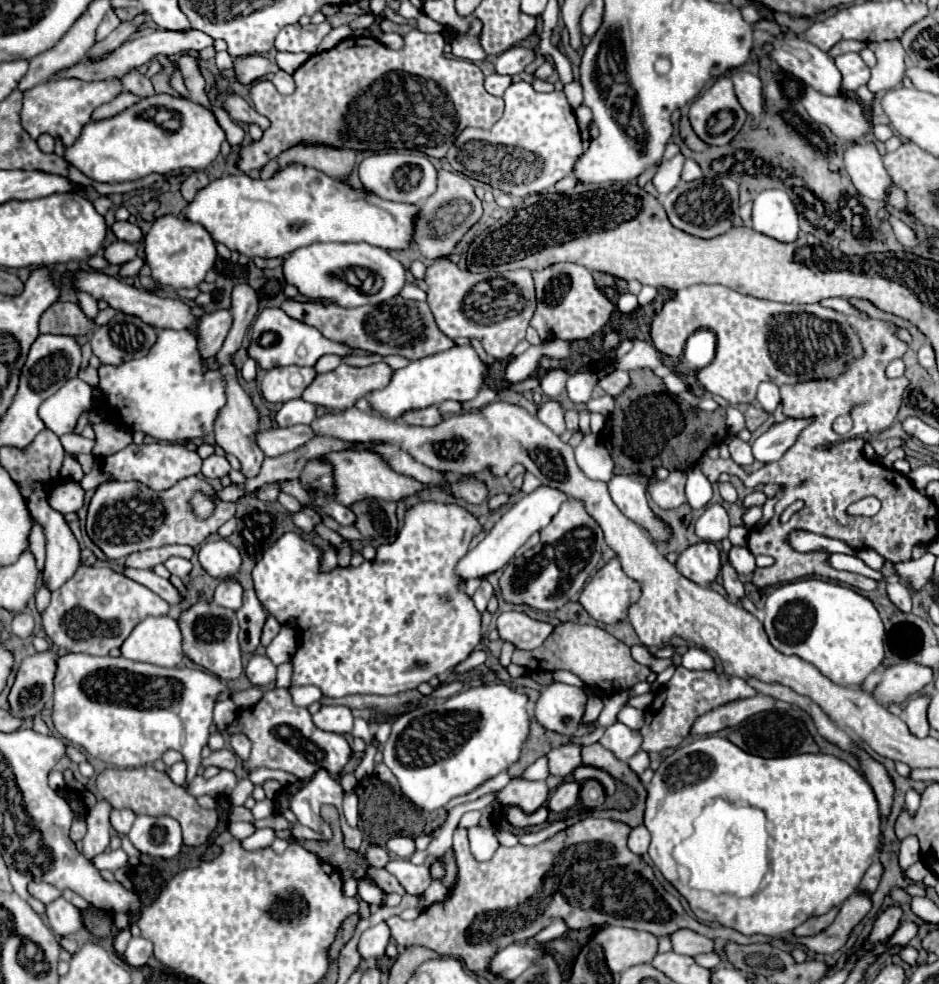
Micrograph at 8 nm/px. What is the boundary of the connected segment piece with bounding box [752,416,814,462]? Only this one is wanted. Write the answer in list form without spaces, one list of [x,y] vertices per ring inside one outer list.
[[[786,418],[784,422],[772,424],[754,444],[754,458],[760,462],[776,462],[780,460],[790,446],[796,444],[800,432],[810,426],[814,418]]]

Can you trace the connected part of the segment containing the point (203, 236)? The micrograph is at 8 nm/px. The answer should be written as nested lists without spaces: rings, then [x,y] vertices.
[[[164,214],[154,220],[150,232],[144,236],[144,256],[152,276],[160,284],[170,284],[174,288],[196,288],[214,266],[216,246],[204,226],[176,214]]]

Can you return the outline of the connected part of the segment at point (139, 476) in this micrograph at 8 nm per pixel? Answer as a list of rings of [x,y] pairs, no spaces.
[[[150,442],[150,444],[130,444],[116,454],[98,458],[102,472],[110,476],[110,480],[116,482],[140,482],[154,492],[162,492],[172,488],[182,478],[188,478],[192,474],[200,474],[202,458],[188,450],[184,444],[170,444],[170,442]]]

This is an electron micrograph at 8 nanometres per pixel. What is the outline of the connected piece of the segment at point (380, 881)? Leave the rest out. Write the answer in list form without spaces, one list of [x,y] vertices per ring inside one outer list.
[[[368,868],[366,870],[366,876],[376,882],[376,886],[380,886],[386,894],[388,892],[398,892],[398,894],[404,894],[404,888],[400,886],[400,882],[396,880],[396,876],[392,876],[390,872],[382,870],[382,868]]]

